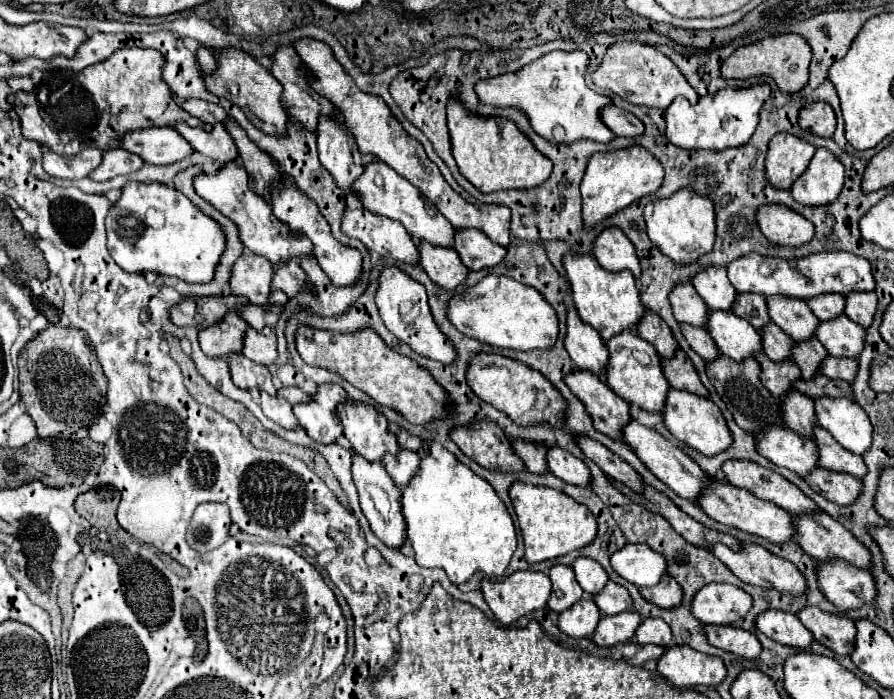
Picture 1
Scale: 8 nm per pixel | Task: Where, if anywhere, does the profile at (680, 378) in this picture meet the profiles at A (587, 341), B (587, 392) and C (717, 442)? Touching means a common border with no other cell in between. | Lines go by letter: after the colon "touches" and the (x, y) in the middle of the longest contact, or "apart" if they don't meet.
A: apart
B: apart
C: touches (690, 392)

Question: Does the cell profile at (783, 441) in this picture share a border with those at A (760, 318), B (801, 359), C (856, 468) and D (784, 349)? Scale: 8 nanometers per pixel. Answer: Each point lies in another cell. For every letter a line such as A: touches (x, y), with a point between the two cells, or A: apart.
A: apart
B: apart
C: touches (817, 452)
D: apart

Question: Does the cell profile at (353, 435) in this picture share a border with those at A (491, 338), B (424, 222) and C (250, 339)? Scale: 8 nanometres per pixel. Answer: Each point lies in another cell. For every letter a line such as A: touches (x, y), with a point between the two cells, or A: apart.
A: apart
B: apart
C: apart

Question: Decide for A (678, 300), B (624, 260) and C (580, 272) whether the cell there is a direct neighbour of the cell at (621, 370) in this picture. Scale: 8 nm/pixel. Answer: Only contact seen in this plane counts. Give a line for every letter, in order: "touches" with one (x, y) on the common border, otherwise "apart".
A: apart
B: apart
C: touches (619, 333)

